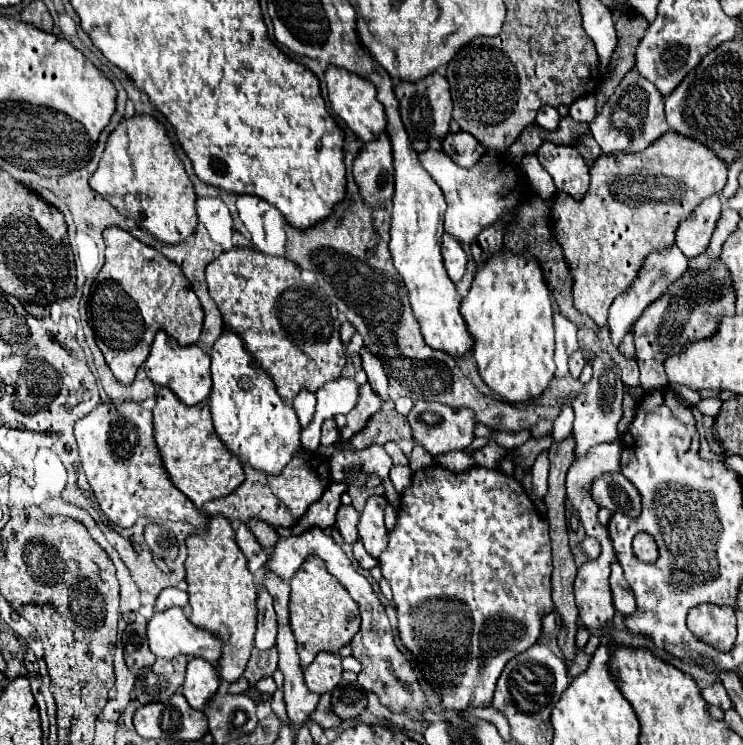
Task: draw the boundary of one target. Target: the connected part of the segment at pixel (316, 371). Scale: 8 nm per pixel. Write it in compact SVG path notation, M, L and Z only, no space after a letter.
M233 247L211 261L205 269L205 275L209 295L223 313L225 325L245 341L245 347L253 359L273 377L277 393L285 403L291 403L303 387L311 393L317 393L317 389L325 383L339 379L341 369L345 367L345 345L339 339L337 307L321 293L317 285L307 285L301 279L301 271L293 261L263 255L251 247Z

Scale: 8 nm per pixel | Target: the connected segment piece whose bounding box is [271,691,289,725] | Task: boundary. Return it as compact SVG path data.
M277 691L277 693L273 695L271 709L277 713L277 717L281 719L281 723L283 723L283 725L287 725L287 723L289 723L289 719L287 719L287 711L285 711L285 701L283 701L283 693L281 693L281 691Z

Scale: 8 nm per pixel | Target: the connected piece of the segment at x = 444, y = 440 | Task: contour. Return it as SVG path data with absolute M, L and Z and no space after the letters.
M417 401L415 407L409 411L407 415L411 429L413 429L413 437L419 445L423 445L433 457L439 453L447 453L447 451L463 451L471 445L473 441L473 429L477 425L475 421L475 413L467 411L467 409L451 409L447 405L441 403L429 403L429 401Z

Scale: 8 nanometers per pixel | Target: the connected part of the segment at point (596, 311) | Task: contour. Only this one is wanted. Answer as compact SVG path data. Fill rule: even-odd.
M675 131L665 133L641 153L597 159L591 165L591 185L585 199L577 203L565 193L557 195L551 211L555 237L573 271L575 307L605 327L613 299L629 287L645 257L653 249L673 245L677 225L703 199L721 193L725 181L727 163L703 143L675 135Z

